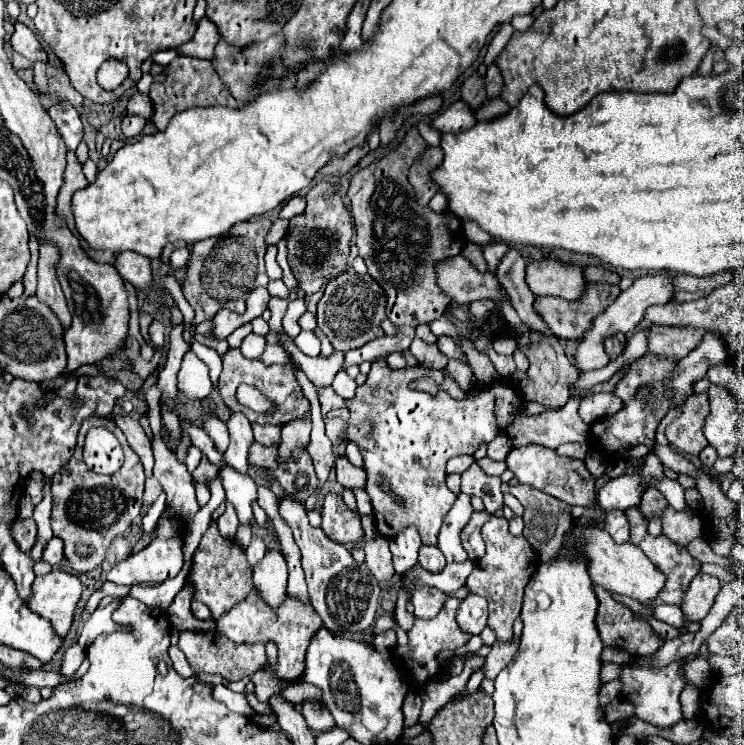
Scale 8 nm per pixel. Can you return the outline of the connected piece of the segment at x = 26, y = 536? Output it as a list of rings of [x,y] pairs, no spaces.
[[[19,518],[13,526],[13,536],[23,552],[29,552],[37,540],[37,524],[33,518]]]

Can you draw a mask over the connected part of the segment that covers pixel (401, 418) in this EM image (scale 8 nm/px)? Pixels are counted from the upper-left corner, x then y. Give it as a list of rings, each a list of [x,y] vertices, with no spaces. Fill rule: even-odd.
[[[385,358],[373,362],[367,382],[357,388],[357,396],[347,402],[351,416],[347,422],[347,438],[361,448],[367,472],[367,494],[373,504],[379,534],[395,538],[405,528],[415,526],[423,544],[437,546],[443,518],[457,500],[457,494],[445,484],[447,460],[459,454],[473,454],[481,442],[491,442],[507,428],[511,414],[521,408],[521,400],[515,386],[501,386],[501,382],[481,388],[477,396],[469,392],[467,400],[453,400],[443,390],[435,396],[409,390],[409,382],[421,376],[429,376],[437,384],[445,378],[441,370],[393,370]],[[379,474],[389,476],[393,496],[401,502],[395,502],[395,498],[379,490]]]

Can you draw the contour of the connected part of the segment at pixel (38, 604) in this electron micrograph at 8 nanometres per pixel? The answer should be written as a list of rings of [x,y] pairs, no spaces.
[[[53,570],[45,576],[35,578],[31,586],[31,596],[27,598],[27,606],[35,614],[47,618],[59,636],[67,636],[79,596],[79,578],[63,570]]]

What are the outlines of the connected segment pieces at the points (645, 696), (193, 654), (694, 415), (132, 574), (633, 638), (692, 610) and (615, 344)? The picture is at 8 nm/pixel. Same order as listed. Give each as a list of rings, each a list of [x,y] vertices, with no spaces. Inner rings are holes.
[[[681,660],[663,668],[663,670],[651,670],[641,662],[629,662],[623,666],[623,674],[621,674],[621,682],[625,684],[621,698],[631,700],[637,708],[635,714],[637,718],[653,724],[655,728],[671,728],[673,724],[677,724],[683,716],[681,716],[681,704],[679,704],[679,694],[685,686],[681,674],[679,674],[679,666]]]
[[[185,630],[179,634],[179,648],[185,652],[189,666],[195,674],[219,674],[225,680],[243,680],[259,672],[267,664],[265,644],[235,644],[221,632],[191,632]]]
[[[693,394],[685,400],[683,412],[677,420],[673,420],[665,436],[671,446],[683,454],[699,454],[709,442],[703,434],[705,418],[709,416],[709,398],[707,394]]]
[[[165,512],[159,522],[157,522],[157,528],[155,528],[155,536],[151,540],[149,546],[145,546],[141,552],[137,552],[135,556],[127,558],[127,560],[121,560],[115,568],[109,570],[107,574],[107,580],[115,582],[115,584],[127,584],[127,586],[133,586],[133,584],[153,584],[153,582],[165,582],[169,578],[175,578],[179,572],[181,572],[181,566],[183,566],[183,542],[185,542],[185,520],[179,518],[177,514],[173,512]]]
[[[593,586],[593,590],[599,600],[595,622],[605,646],[619,646],[631,656],[651,654],[659,648],[663,638],[659,638],[647,622],[635,620],[633,612],[615,602],[605,588]]]
[[[697,574],[681,604],[685,620],[703,620],[711,610],[719,590],[721,590],[719,578],[709,574]]]
[[[619,334],[619,336],[613,336],[613,338],[609,338],[609,340],[605,342],[605,350],[607,350],[609,358],[611,358],[611,360],[617,360],[617,358],[623,354],[623,350],[625,350],[625,344],[627,344],[627,338],[625,338],[625,334]]]

